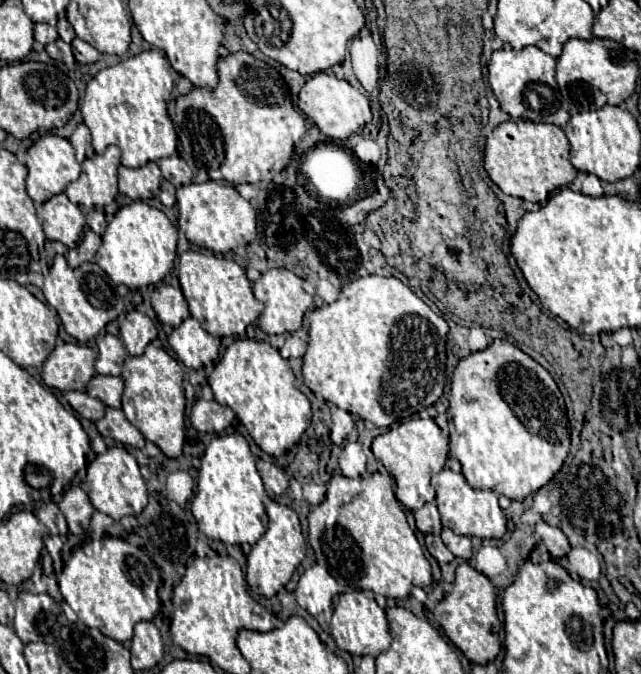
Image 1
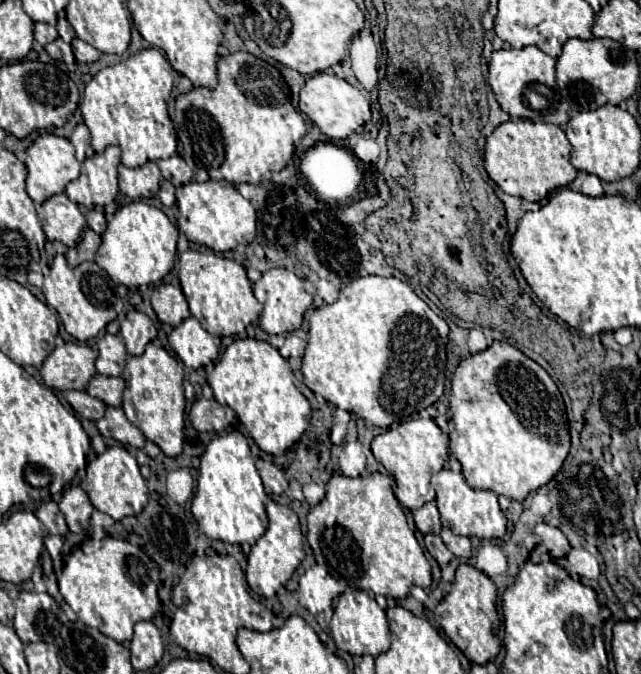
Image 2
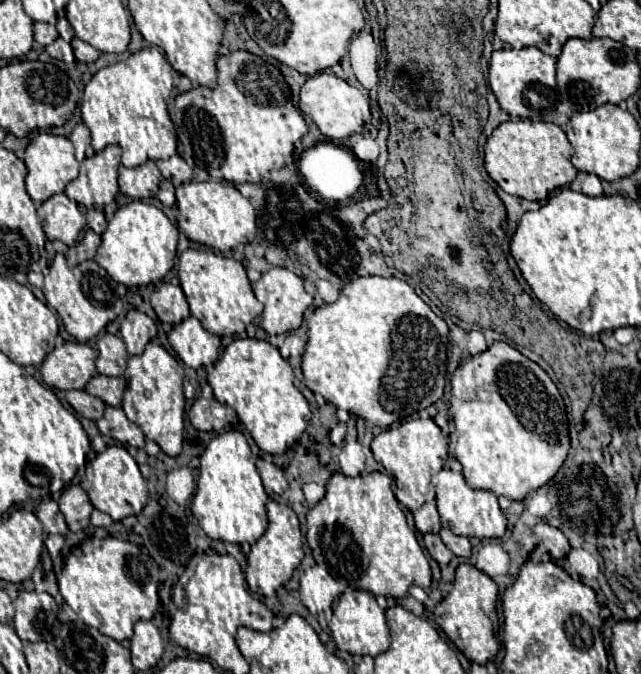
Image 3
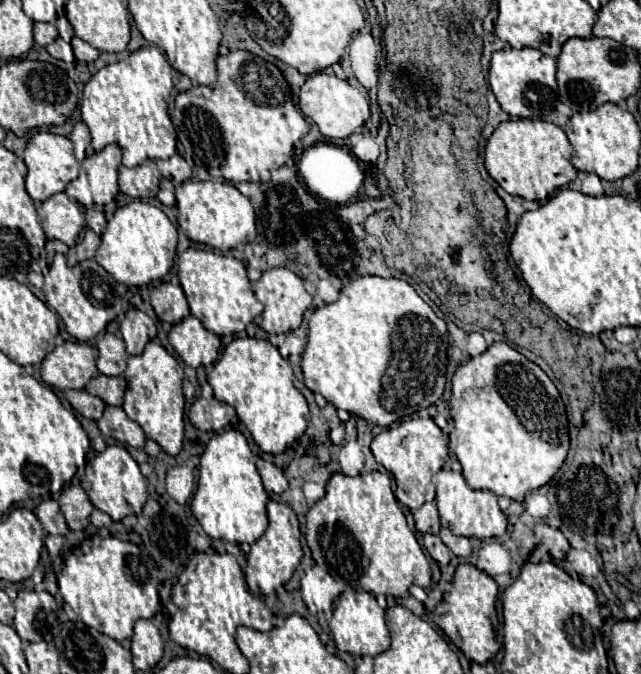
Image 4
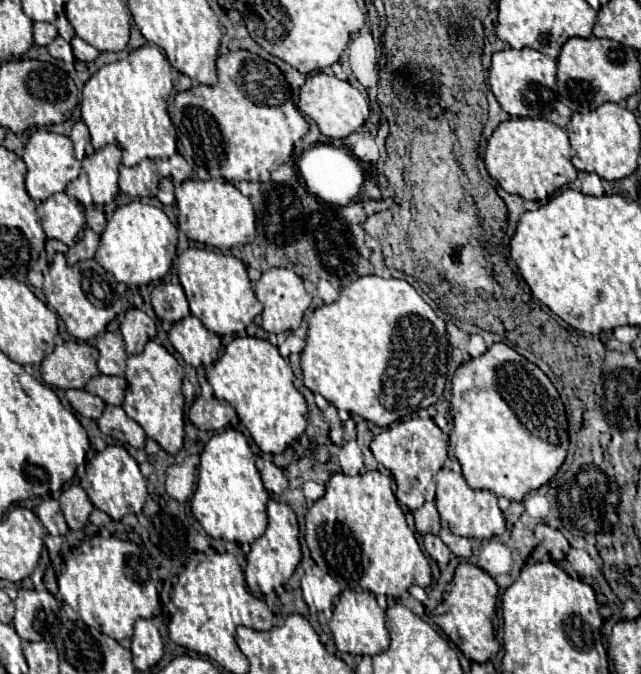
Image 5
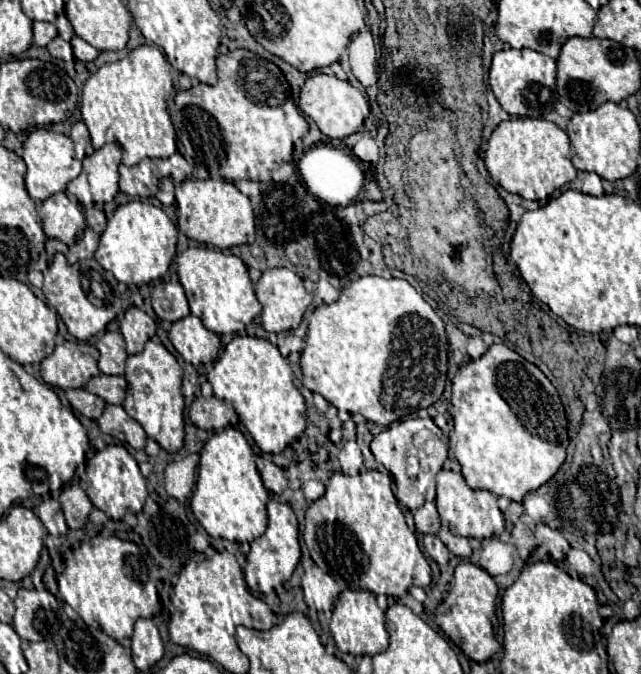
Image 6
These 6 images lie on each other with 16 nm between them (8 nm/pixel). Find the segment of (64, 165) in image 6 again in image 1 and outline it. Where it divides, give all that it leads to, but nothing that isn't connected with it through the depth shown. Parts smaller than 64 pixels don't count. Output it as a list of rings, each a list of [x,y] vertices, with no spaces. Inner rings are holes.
[[[44,134],[40,136],[28,150],[26,150],[26,168],[28,168],[28,178],[26,178],[26,192],[34,200],[35,207],[42,205],[48,198],[64,192],[64,188],[74,182],[80,176],[80,164],[74,158],[74,148],[66,138],[54,136],[54,134]]]

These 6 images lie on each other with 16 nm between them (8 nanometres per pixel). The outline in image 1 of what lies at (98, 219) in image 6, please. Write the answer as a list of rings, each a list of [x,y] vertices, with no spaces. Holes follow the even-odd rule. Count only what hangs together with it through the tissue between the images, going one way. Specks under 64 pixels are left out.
[[[92,210],[86,214],[86,222],[88,226],[96,232],[96,234],[104,234],[106,232],[106,218],[104,218],[104,212],[98,212],[98,210]]]

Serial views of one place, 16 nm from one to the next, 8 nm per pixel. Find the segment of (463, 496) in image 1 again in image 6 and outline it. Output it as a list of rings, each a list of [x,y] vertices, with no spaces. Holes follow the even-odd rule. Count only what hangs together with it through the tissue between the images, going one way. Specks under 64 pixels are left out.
[[[447,459],[436,476],[438,492],[436,492],[436,506],[440,514],[440,522],[450,528],[452,534],[464,538],[490,538],[494,534],[504,532],[504,516],[498,508],[498,497],[488,490],[472,490],[462,478],[461,466],[457,460]]]

